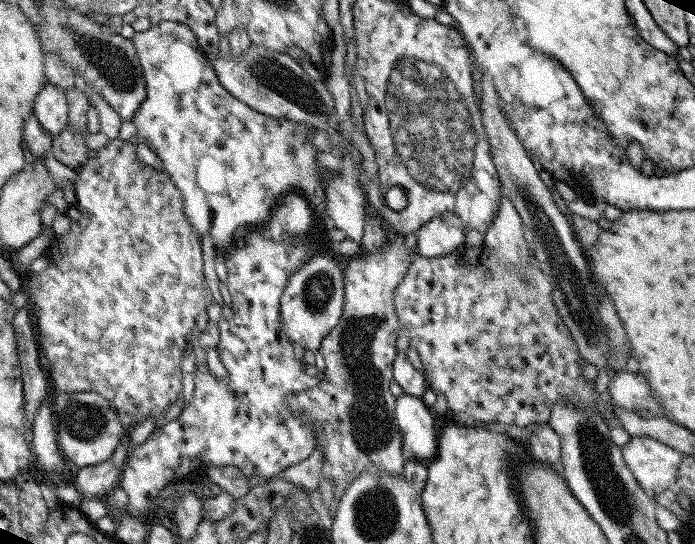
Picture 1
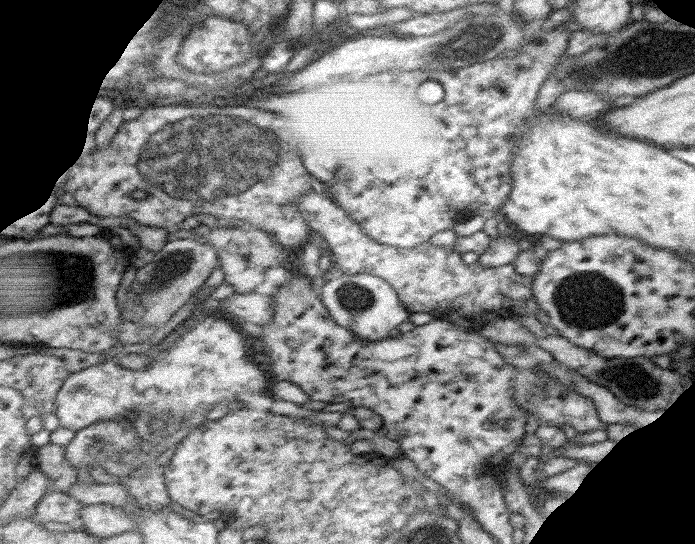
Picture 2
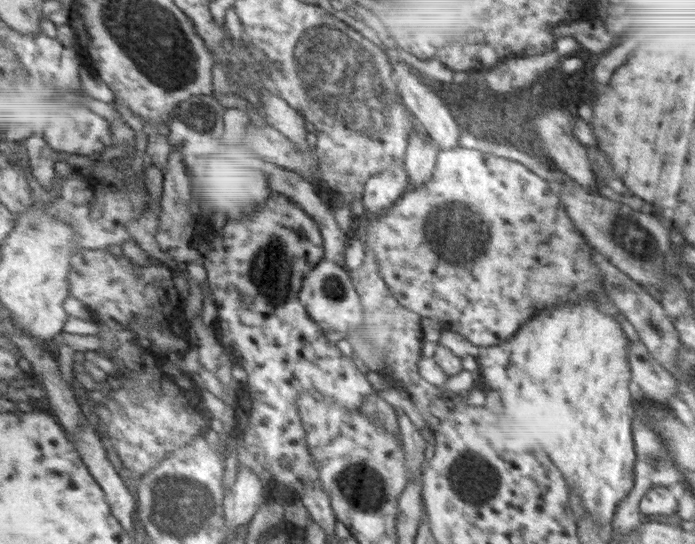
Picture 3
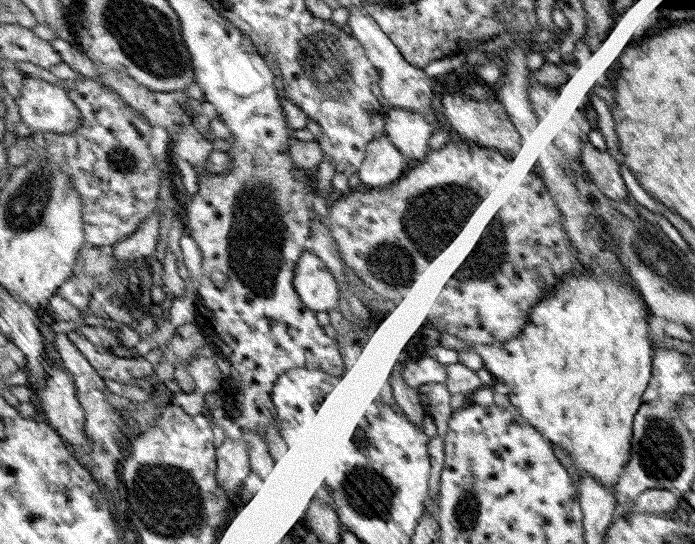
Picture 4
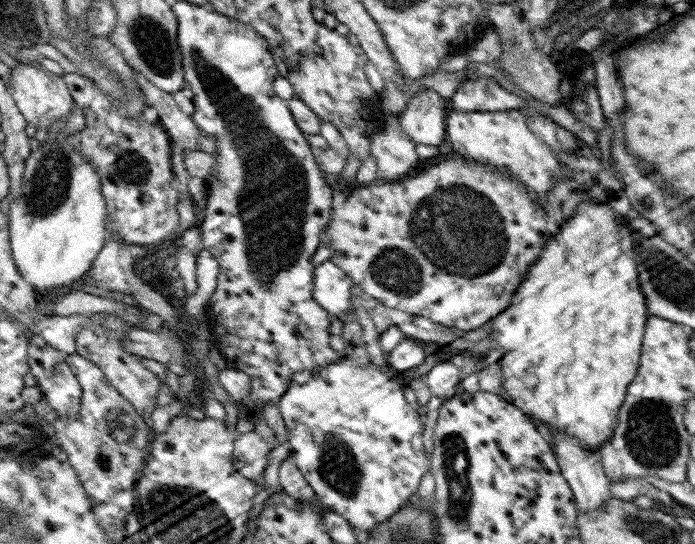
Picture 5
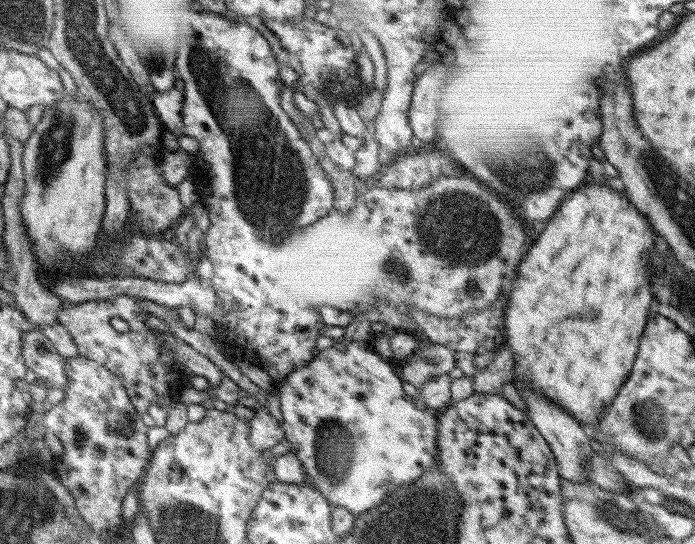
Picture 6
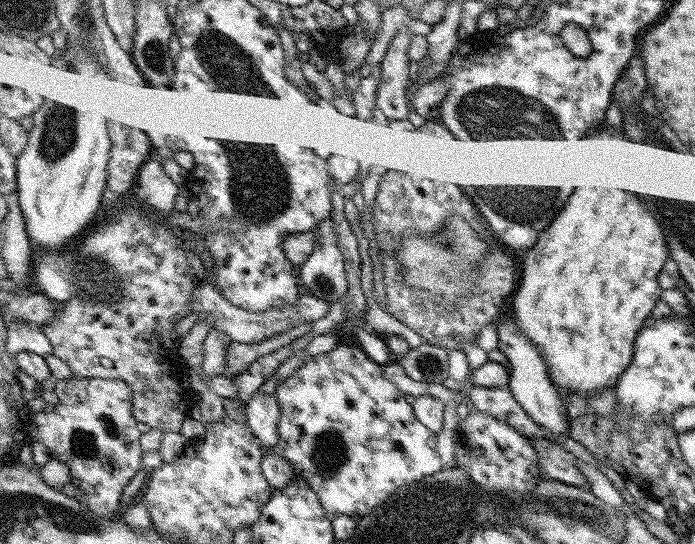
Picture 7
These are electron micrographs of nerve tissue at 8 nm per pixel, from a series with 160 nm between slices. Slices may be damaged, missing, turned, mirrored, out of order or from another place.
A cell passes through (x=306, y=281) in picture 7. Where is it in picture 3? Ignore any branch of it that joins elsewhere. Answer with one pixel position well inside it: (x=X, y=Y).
(x=329, y=295)

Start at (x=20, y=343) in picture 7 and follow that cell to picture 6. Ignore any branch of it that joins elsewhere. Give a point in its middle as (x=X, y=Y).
(x=42, y=308)

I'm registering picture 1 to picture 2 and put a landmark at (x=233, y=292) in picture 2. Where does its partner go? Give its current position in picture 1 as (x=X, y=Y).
(x=303, y=165)

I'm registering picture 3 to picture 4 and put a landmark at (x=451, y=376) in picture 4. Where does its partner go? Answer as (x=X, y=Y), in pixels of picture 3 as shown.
(x=439, y=367)

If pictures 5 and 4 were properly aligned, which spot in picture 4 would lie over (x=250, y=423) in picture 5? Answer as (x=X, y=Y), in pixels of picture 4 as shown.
(x=237, y=413)

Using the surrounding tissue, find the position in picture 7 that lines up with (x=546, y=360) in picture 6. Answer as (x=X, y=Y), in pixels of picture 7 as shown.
(x=545, y=367)

